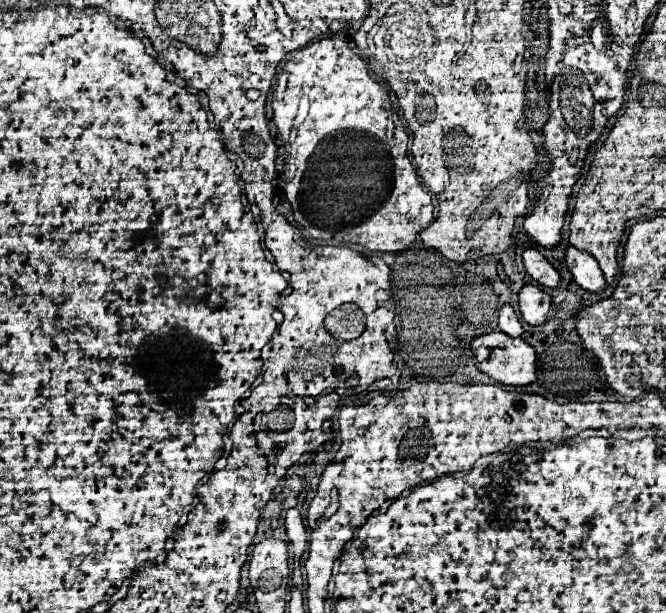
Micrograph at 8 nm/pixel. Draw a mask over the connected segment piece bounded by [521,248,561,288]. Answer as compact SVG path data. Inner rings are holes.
M525 248L523 250L523 262L525 262L525 268L527 268L527 274L539 282L541 286L549 286L549 288L555 288L561 280L559 272L549 264L549 260L535 248Z

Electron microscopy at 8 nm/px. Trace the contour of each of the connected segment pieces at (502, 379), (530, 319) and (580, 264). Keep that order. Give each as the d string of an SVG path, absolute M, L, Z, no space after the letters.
M501 330L475 336L473 342L489 348L489 358L475 366L505 386L525 386L535 380L535 350L523 338L511 338Z
M525 284L519 290L519 310L527 324L539 326L545 322L551 308L551 296L537 284Z
M567 246L565 264L581 288L585 288L589 292L601 292L603 290L605 278L601 274L597 260L589 252L579 250L575 246Z

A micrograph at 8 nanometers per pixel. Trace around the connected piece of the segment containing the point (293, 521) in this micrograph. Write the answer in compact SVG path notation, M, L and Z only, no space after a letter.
M289 508L285 514L285 528L287 528L287 538L293 546L293 554L295 560L301 558L301 554L305 552L305 544L307 544L307 534L305 534L305 526L301 520L301 514L297 508Z

